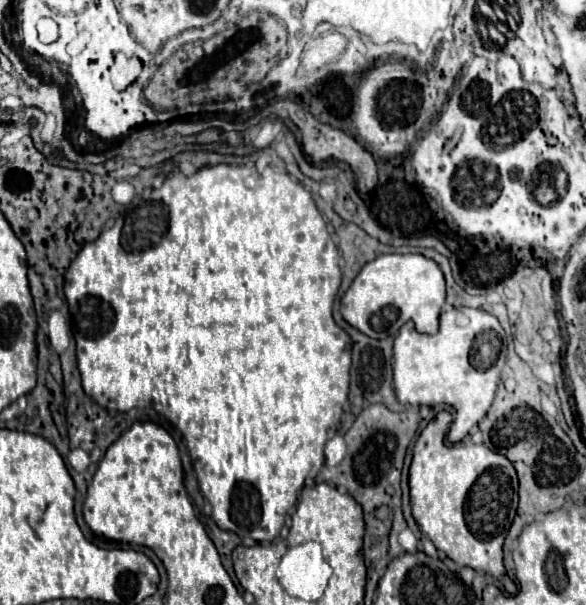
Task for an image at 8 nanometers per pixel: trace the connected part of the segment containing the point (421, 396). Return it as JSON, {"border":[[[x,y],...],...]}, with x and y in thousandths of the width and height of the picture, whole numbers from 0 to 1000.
{"border":[[[759,509],[753,519],[753,542],[746,552],[718,552],[708,545],[705,532],[688,536],[671,572],[671,638],[684,668],[722,671],[722,668],[766,668],[776,674],[776,698],[766,711],[766,731],[790,727],[800,711],[831,684],[848,635],[855,608],[834,615],[814,615],[800,598],[804,569],[811,552],[828,545],[834,519],[804,509]]]}

